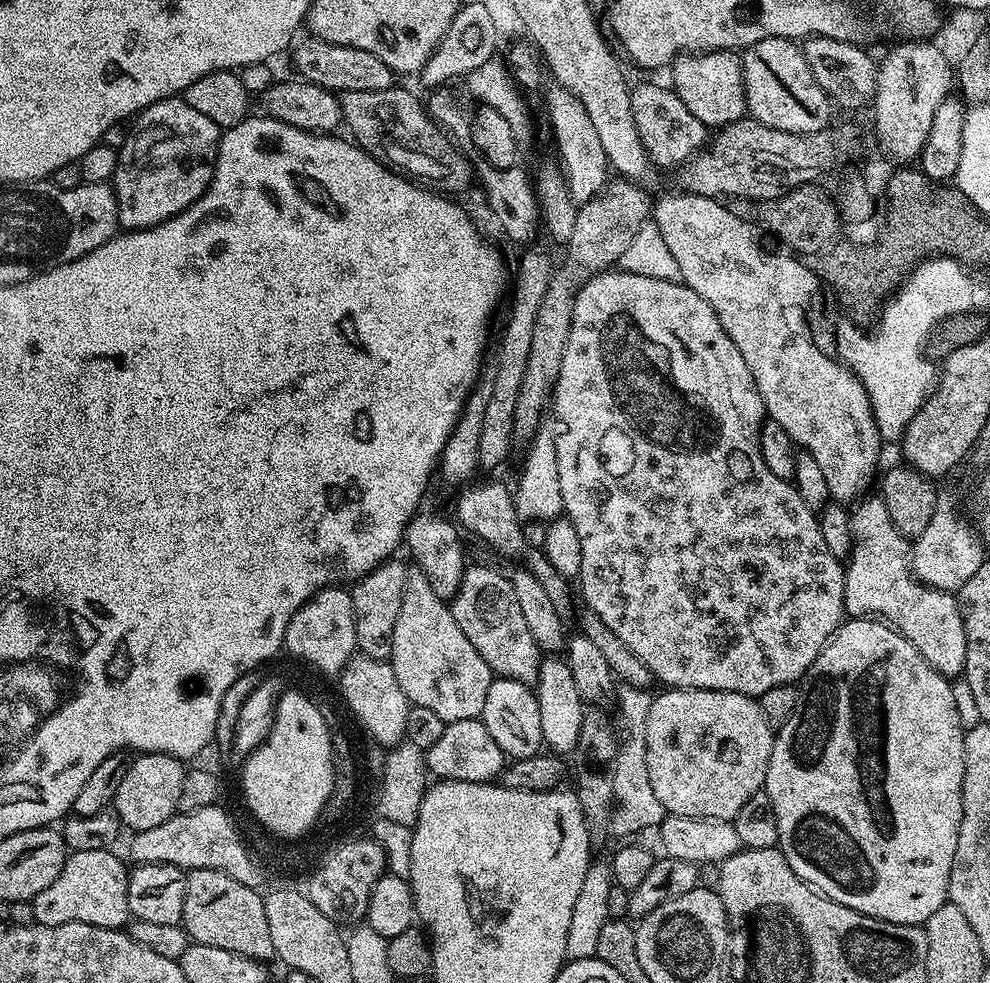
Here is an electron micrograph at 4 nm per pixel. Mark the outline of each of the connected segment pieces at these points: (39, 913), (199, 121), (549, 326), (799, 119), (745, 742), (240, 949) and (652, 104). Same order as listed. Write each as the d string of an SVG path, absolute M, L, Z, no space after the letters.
M103 848L102 850L78 850L77 852L71 853L69 855L67 862L62 866L62 874L58 874L58 878L54 878L54 882L50 882L50 886L46 886L46 890L42 890L42 894L38 894L34 897L32 901L32 905L34 906L34 918L36 919L37 924L45 924L46 926L62 926L66 922L86 922L90 926L102 926L103 928L119 928L123 929L125 925L129 923L130 913L128 911L128 874L130 871L129 865L124 865L122 861L119 860L118 857L115 856L115 851L109 850L107 848Z
M182 98L154 102L141 110L134 123L126 146L118 150L118 166L110 181L116 193L119 227L124 230L152 228L198 202L214 178L222 135L214 121Z
M616 178L605 184L593 200L585 200L579 205L574 218L574 230L566 245L568 257L561 268L559 265L553 271L546 298L542 298L542 307L538 309L538 318L534 321L534 336L530 341L530 354L526 358L526 374L522 377L522 386L518 386L518 403L514 406L512 419L512 435L517 441L531 441L545 423L544 411L549 411L558 382L558 370L562 370L562 350L566 350L566 338L570 338L572 302L578 285L589 276L607 272L619 265L634 234L638 234L638 226L642 226L652 215L653 197L648 197L640 188L643 187L637 181Z
M766 38L743 49L747 115L759 124L787 132L823 132L832 120L833 101L814 78L799 43Z
M668 688L653 699L646 717L646 763L651 789L665 813L735 821L742 805L763 789L773 739L774 729L751 696L705 688Z
M191 869L186 882L186 906L182 927L195 943L206 946L218 946L218 950L230 950L234 954L251 956L261 962L271 961L275 957L274 942L270 938L270 925L266 922L264 896L250 886L242 886L242 882L234 882L230 874L222 874L218 870Z
M640 84L629 91L630 106L636 116L636 129L649 154L651 163L679 166L696 155L709 143L710 129L707 124L698 122L682 98L671 87L659 88L656 84Z

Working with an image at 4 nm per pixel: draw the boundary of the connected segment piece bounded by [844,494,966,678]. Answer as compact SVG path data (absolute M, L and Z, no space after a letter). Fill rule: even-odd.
M865 495L850 515L852 552L844 569L845 613L852 618L879 618L891 624L934 670L949 678L959 677L966 662L966 630L959 599L951 592L921 584L913 576L909 537L903 536L894 522L890 522L890 514L879 495Z

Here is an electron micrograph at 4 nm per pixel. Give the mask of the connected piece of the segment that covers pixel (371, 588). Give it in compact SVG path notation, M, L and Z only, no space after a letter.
M389 558L351 585L356 619L356 646L363 655L375 660L388 660L391 657L394 622L398 622L398 610L402 610L402 594L406 590L409 571L409 565L404 565L400 558Z

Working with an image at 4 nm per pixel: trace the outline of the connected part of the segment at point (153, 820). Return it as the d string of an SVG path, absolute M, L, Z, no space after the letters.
M145 752L137 755L135 759L129 763L111 807L115 808L125 829L132 828L133 833L138 833L150 830L153 826L162 826L162 822L176 815L182 798L186 768L175 756L167 756L161 752Z

